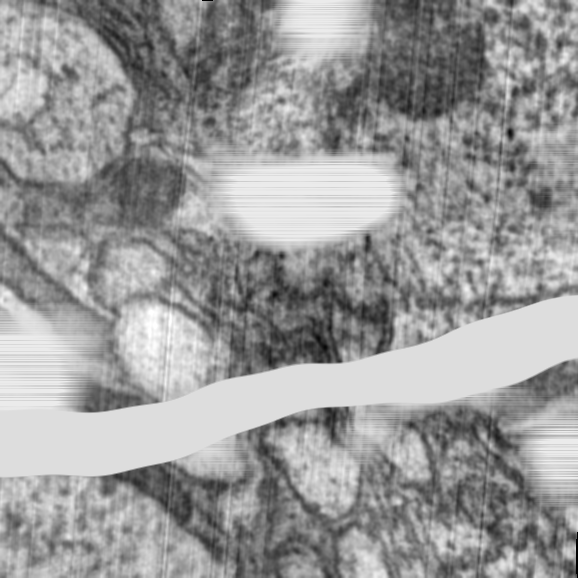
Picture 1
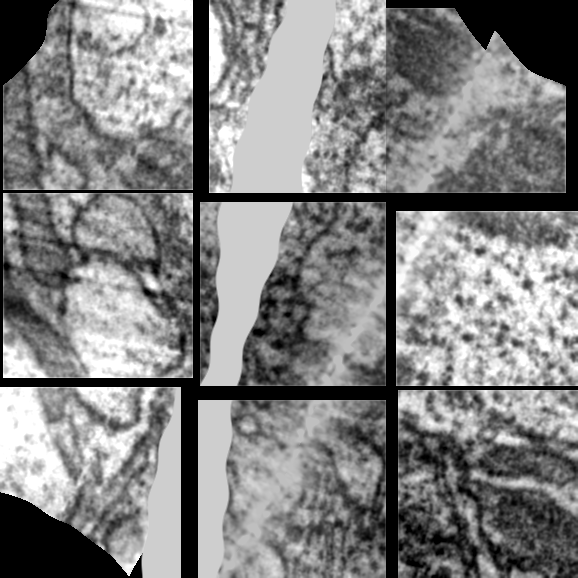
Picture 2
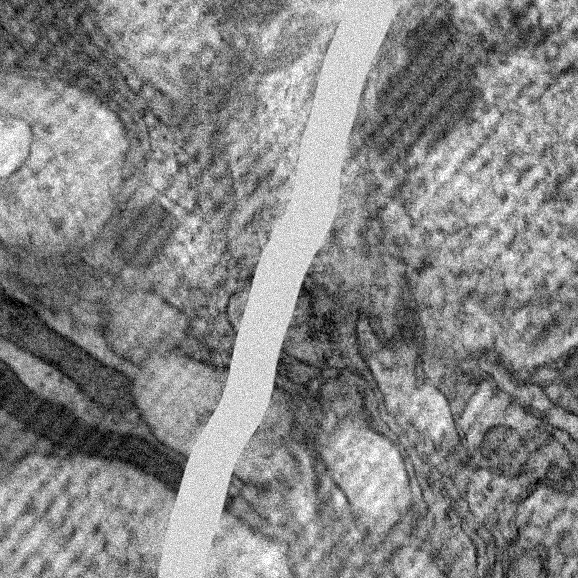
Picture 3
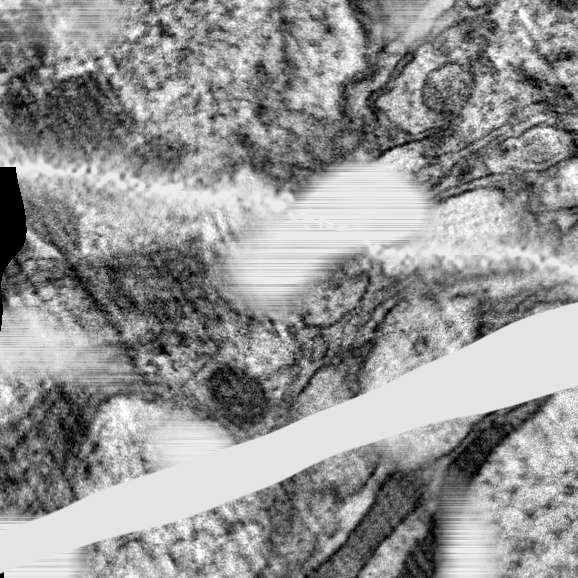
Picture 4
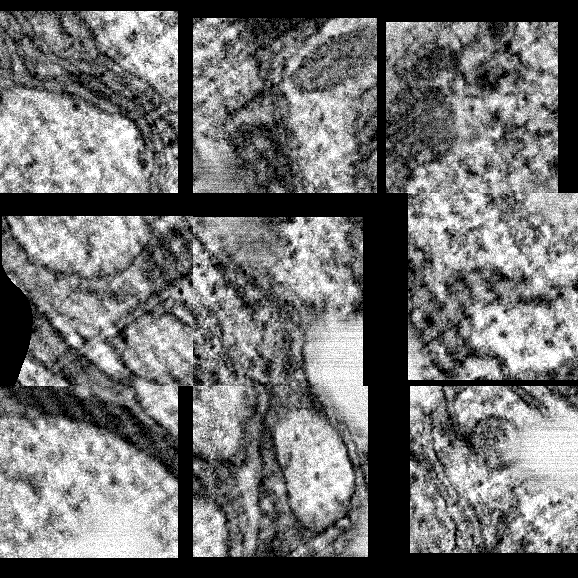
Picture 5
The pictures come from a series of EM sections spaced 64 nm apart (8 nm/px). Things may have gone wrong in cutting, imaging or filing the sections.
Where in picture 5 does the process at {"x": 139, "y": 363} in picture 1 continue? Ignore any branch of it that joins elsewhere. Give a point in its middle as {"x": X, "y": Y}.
{"x": 205, "y": 399}

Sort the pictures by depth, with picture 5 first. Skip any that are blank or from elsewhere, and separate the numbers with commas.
5, 4, 3, 2, 1

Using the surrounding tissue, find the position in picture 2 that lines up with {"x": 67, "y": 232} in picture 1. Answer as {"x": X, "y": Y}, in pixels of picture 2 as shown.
{"x": 82, "y": 161}

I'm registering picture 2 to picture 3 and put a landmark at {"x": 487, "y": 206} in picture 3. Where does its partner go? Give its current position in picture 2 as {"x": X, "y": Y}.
{"x": 536, "y": 332}

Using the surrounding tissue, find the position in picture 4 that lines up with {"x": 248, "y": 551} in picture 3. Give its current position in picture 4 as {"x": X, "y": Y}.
{"x": 560, "y": 416}

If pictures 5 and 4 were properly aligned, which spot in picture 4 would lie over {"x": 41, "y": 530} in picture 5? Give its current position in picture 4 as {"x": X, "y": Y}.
{"x": 568, "y": 541}

